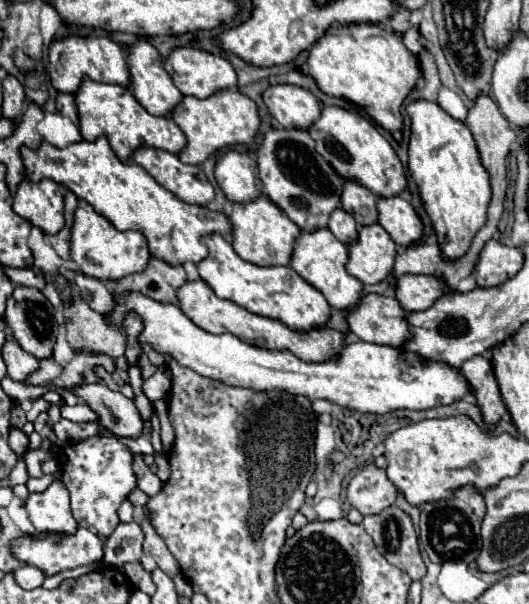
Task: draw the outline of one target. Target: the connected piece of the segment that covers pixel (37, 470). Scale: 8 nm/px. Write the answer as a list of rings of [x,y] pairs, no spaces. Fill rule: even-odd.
[[[43,448],[25,454],[25,462],[27,462],[29,476],[31,476],[31,478],[39,478],[39,476],[43,476],[43,472],[41,472],[41,464],[43,464],[45,460],[53,458],[53,456],[55,456],[55,454],[53,454],[51,450],[43,450]]]

